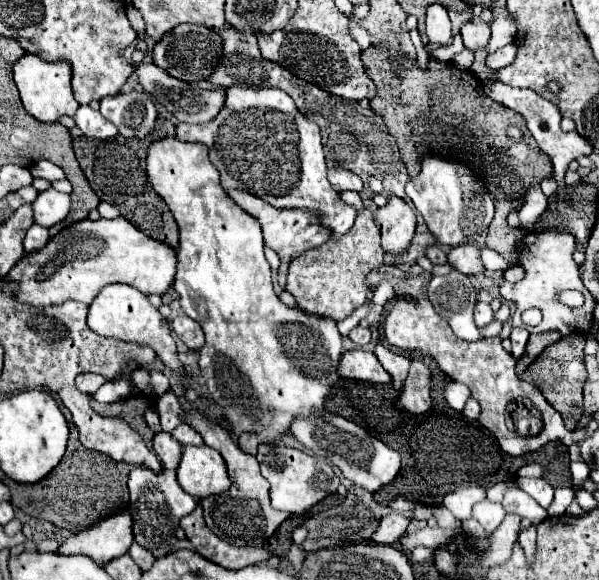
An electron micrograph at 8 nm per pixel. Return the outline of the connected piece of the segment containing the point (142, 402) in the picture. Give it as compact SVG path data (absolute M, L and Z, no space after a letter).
M132 394L122 402L102 404L93 401L91 406L96 413L104 417L125 420L143 438L146 446L153 450L152 439L154 434L144 422L144 412L146 412L146 408L152 406L152 398L148 398L144 394Z

